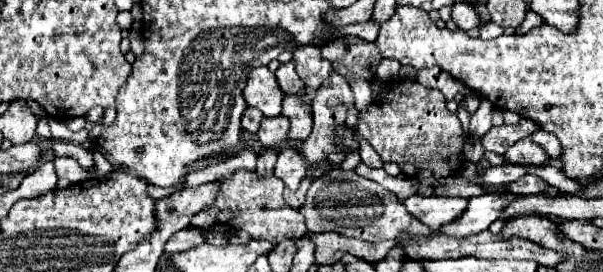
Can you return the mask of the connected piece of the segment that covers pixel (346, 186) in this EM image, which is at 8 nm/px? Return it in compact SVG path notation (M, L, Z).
M334 167L312 181L306 195L306 205L300 207L300 213L306 219L308 233L336 231L344 237L364 239L370 243L394 239L398 237L398 233L418 233L422 237L430 233L426 225L406 213L402 201L394 193L386 191L384 187L366 177L360 177L356 171L346 171L340 167Z

